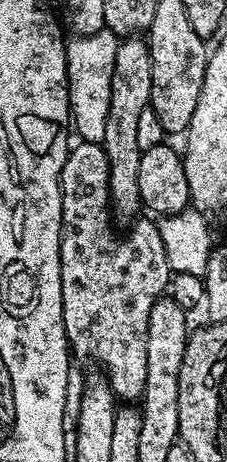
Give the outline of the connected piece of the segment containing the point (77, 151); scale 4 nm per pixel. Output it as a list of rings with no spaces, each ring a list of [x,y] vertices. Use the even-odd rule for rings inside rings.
[[[78,141],[71,146],[60,173],[60,197],[60,293],[66,342],[70,344],[75,360],[95,359],[103,367],[104,378],[119,400],[141,400],[148,369],[148,317],[152,314],[152,305],[167,294],[172,278],[160,229],[153,218],[142,217],[129,228],[130,243],[118,243],[114,236],[116,223],[110,209],[108,157],[101,143]]]

